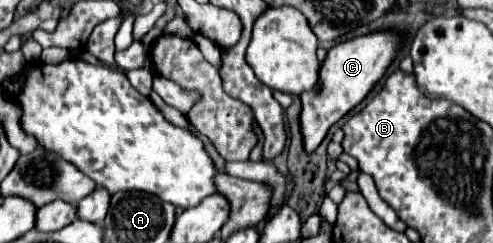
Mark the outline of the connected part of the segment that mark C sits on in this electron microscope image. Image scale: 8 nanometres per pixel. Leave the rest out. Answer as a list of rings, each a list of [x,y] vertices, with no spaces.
[[[374,32],[368,36],[358,36],[354,40],[336,44],[328,50],[326,60],[318,72],[318,84],[314,90],[302,92],[302,110],[300,110],[300,132],[304,152],[312,154],[318,144],[324,140],[328,128],[336,124],[346,112],[364,100],[370,88],[384,76],[386,68],[394,60],[400,48],[400,36],[394,32]]]

